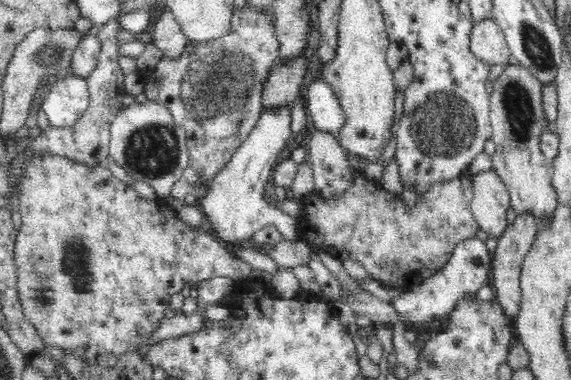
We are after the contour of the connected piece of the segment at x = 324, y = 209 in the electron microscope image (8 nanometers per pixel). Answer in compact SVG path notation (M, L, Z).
M361 174L356 179L356 186L336 201L322 201L315 197L314 193L304 199L308 211L306 219L301 222L304 229L302 234L306 234L334 258L341 260L353 258L362 262L371 277L380 280L381 283L396 285L402 289L412 288L416 283L419 284L438 273L457 243L475 237L478 227L470 211L472 198L473 185L470 175L463 176L434 185L428 191L426 201L416 202L412 215L405 215L401 201L392 198L388 192L380 188L379 184L372 180L368 181Z

